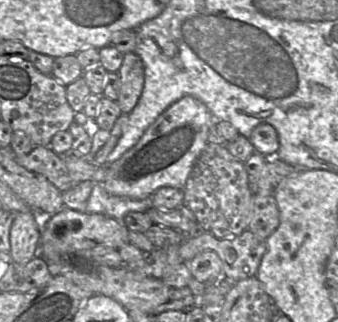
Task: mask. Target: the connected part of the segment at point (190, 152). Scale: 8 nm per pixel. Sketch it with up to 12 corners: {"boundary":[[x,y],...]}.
{"boundary":[[199,99],[171,104],[102,184],[146,199],[184,189],[214,123]]}

